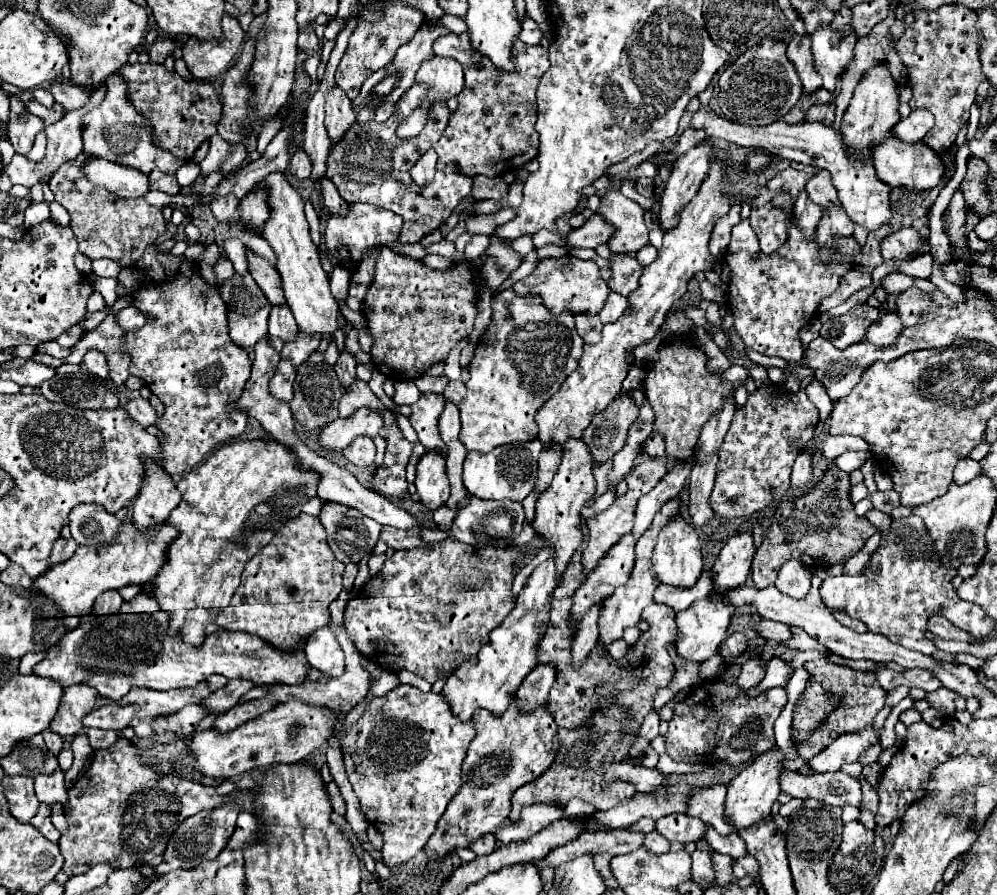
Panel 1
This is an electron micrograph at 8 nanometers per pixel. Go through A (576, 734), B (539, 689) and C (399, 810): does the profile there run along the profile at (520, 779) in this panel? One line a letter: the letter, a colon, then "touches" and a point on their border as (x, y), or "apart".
A: touches (537, 776)
B: touches (525, 710)
C: touches (460, 785)

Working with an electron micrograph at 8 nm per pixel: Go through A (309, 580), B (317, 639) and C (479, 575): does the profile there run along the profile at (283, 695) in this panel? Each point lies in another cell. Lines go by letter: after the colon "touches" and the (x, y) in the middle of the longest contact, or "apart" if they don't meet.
A: touches (329, 606)
B: touches (342, 651)
C: touches (346, 631)

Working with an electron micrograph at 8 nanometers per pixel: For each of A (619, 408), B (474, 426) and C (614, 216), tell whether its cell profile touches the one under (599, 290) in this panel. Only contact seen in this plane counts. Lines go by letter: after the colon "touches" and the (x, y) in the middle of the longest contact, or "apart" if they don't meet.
A: apart
B: touches (542, 302)
C: apart

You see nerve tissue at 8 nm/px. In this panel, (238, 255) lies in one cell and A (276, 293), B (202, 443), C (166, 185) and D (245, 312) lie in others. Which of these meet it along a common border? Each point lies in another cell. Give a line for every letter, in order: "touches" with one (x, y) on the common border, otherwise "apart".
A: touches (248, 262)
B: touches (231, 262)
C: apart
D: touches (242, 275)

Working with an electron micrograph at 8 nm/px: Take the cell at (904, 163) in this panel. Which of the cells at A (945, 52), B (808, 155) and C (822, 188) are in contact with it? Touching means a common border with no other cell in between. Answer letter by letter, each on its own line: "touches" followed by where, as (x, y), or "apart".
A: touches (931, 147)
B: touches (877, 174)
C: apart

